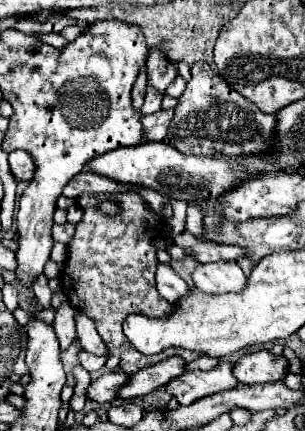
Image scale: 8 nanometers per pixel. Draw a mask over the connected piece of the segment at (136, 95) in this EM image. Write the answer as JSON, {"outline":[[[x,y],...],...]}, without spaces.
{"outline":[[[142,69],[142,73],[138,75],[134,89],[132,89],[132,105],[136,111],[140,111],[142,103],[144,103],[144,91],[146,91],[146,69]]]}

